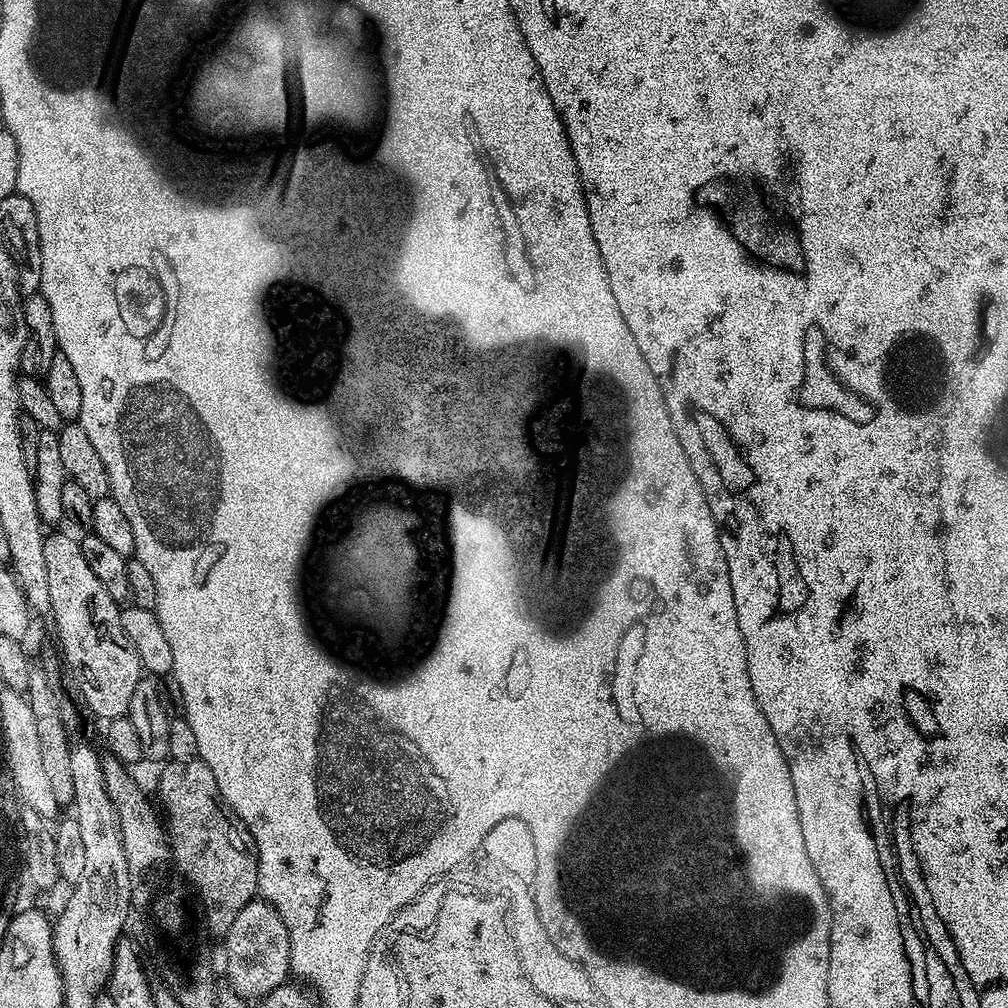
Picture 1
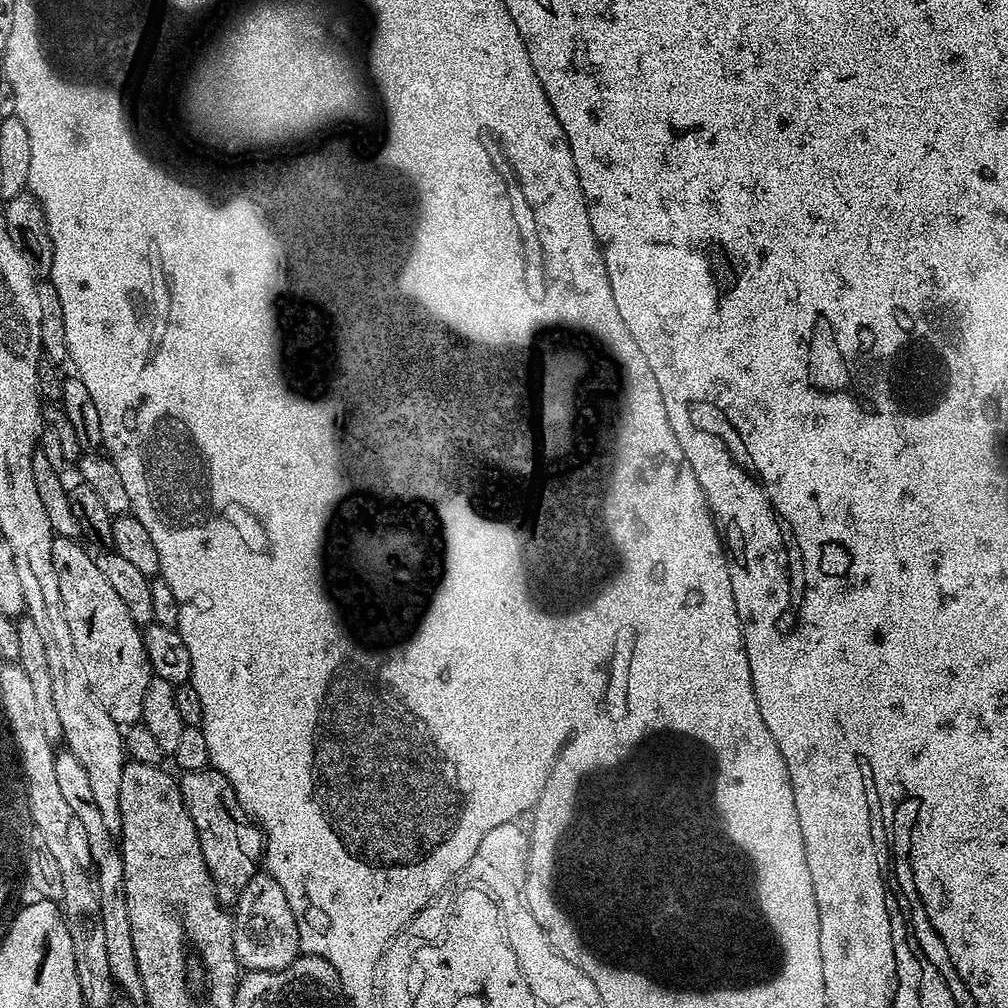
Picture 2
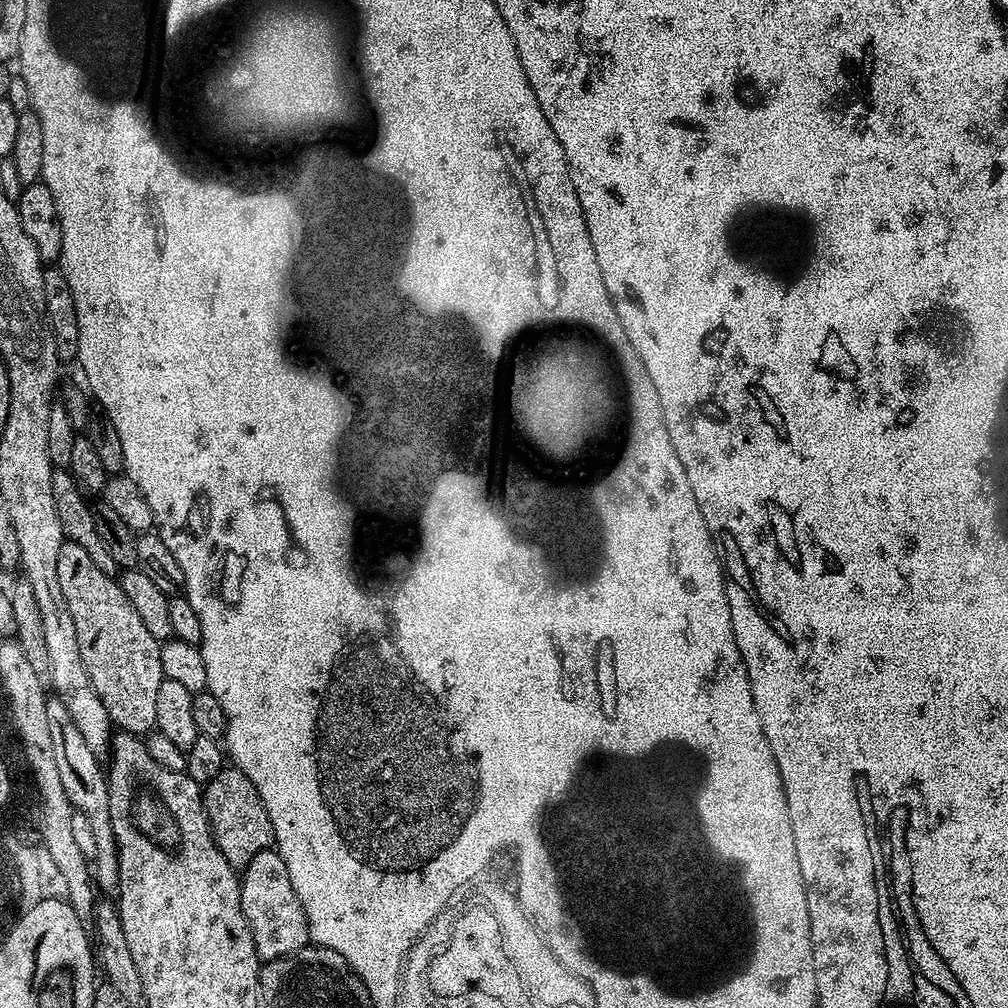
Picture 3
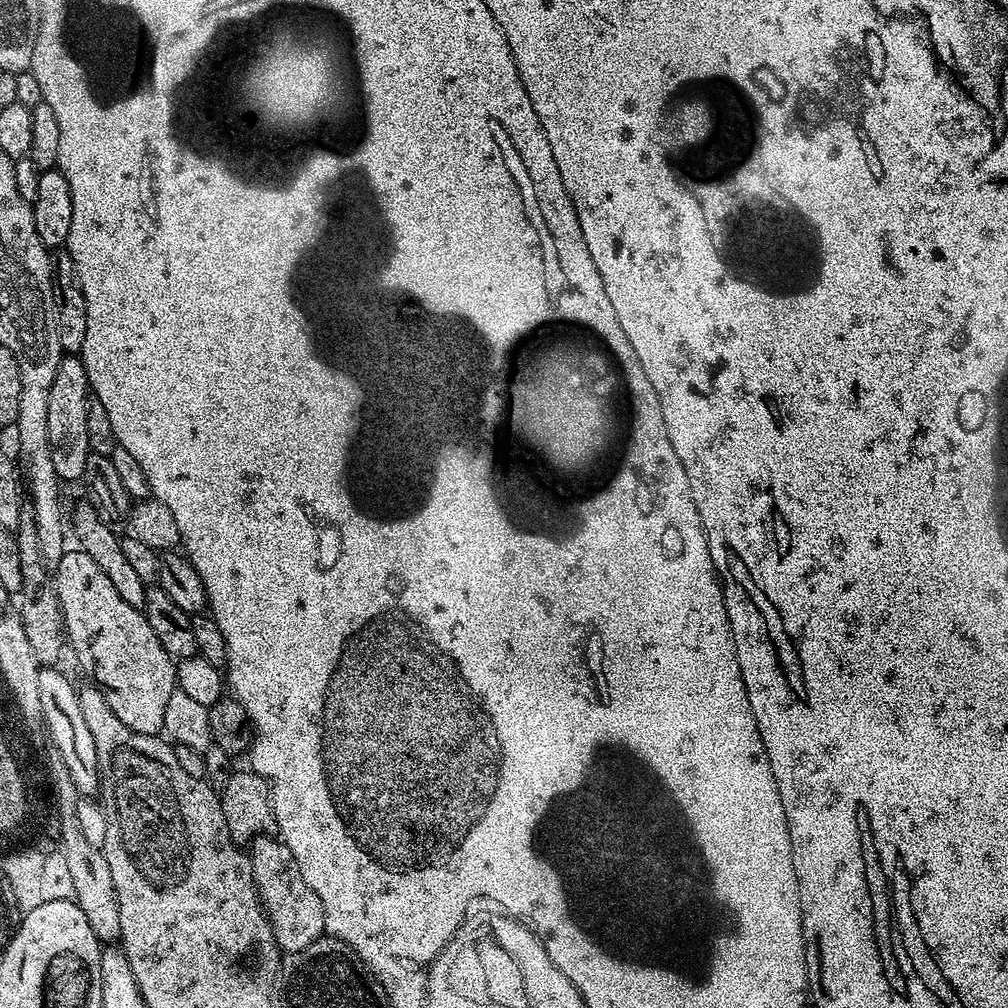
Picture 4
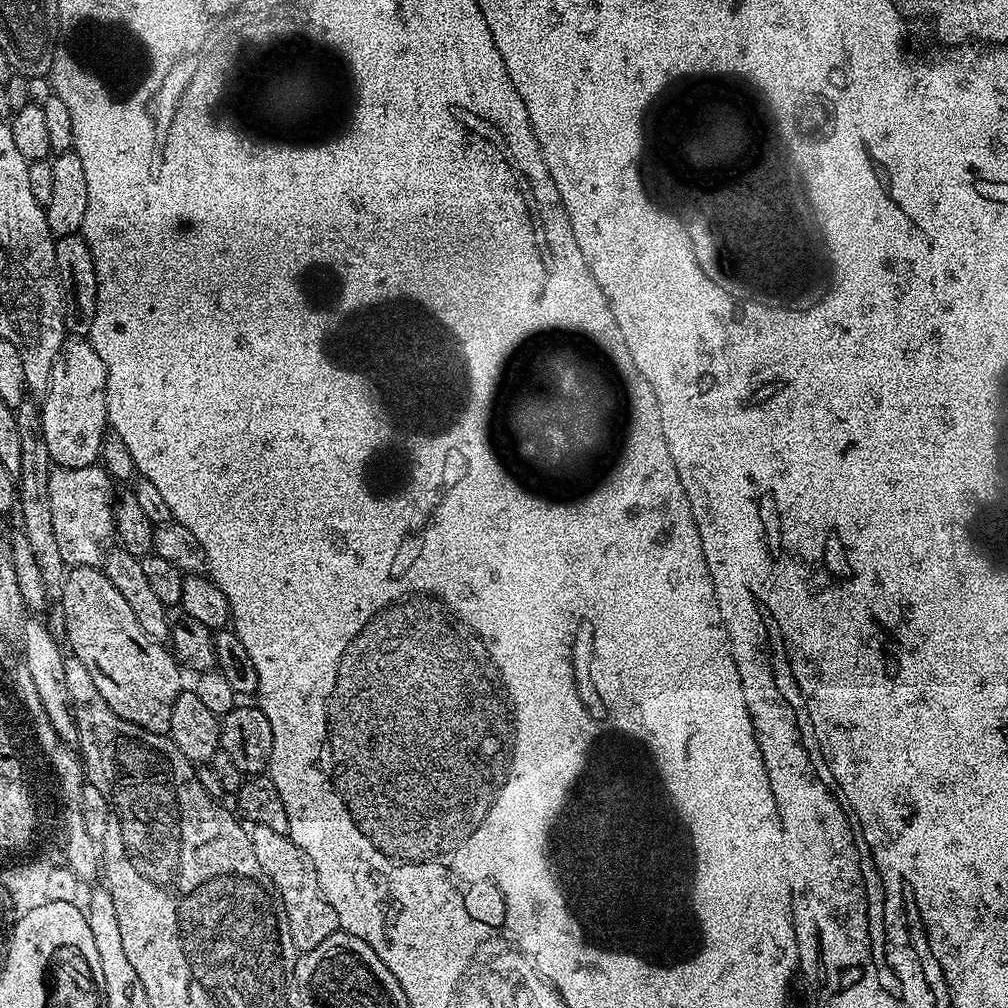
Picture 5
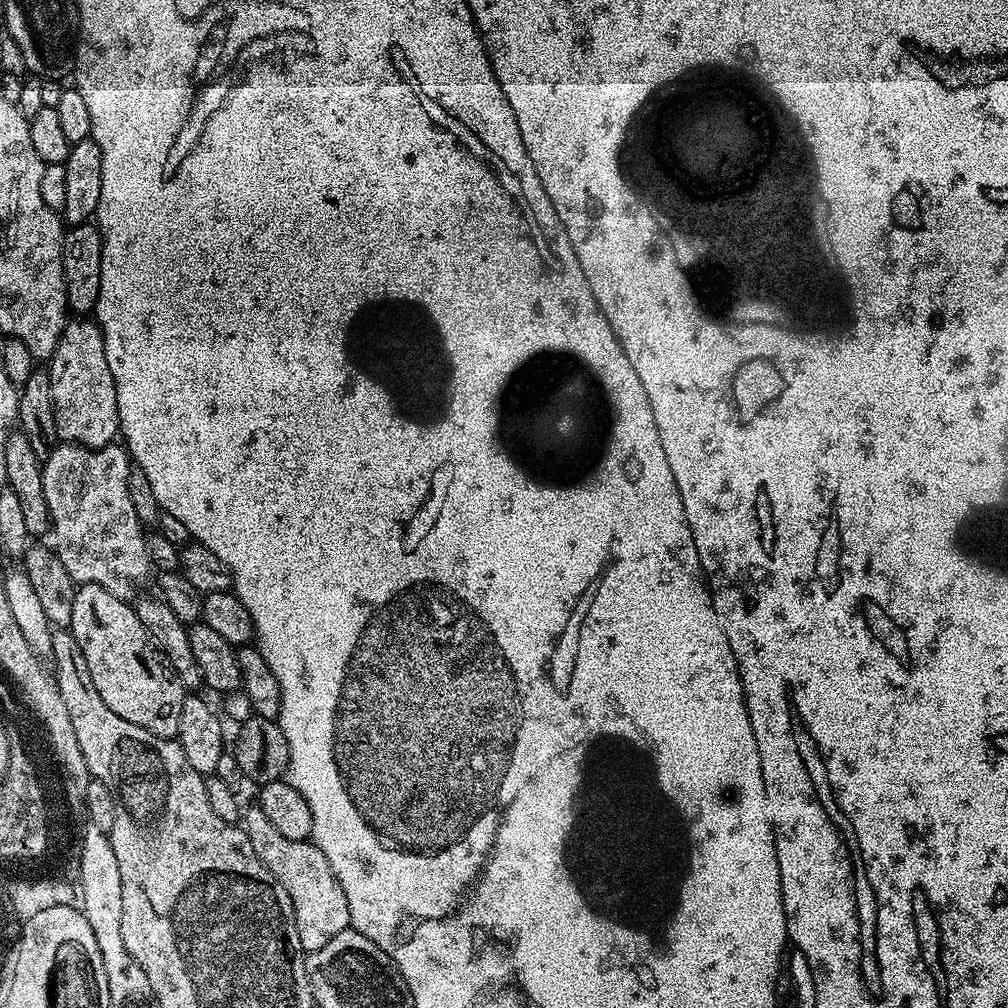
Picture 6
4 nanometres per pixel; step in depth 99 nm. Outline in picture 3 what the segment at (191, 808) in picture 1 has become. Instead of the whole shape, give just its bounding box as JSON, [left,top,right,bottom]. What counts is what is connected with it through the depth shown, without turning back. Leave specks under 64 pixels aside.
[202,766,273,870]

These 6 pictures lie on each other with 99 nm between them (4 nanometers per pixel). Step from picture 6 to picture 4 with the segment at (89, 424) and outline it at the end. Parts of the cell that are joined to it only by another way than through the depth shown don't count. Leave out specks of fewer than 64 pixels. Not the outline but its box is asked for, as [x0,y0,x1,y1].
[46,354,90,481]

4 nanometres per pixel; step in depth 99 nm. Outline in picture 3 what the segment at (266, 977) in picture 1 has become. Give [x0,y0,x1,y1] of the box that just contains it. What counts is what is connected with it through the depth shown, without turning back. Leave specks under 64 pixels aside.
[240,847,309,961]

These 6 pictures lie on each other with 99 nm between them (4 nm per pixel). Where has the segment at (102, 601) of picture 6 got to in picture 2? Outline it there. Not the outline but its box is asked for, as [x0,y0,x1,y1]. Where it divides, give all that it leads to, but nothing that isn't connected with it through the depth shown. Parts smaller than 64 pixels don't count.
[52,535,152,726]

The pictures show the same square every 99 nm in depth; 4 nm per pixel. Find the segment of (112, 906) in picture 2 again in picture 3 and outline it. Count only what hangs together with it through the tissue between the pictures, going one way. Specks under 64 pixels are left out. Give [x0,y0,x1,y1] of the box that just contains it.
[46,694,120,894]

